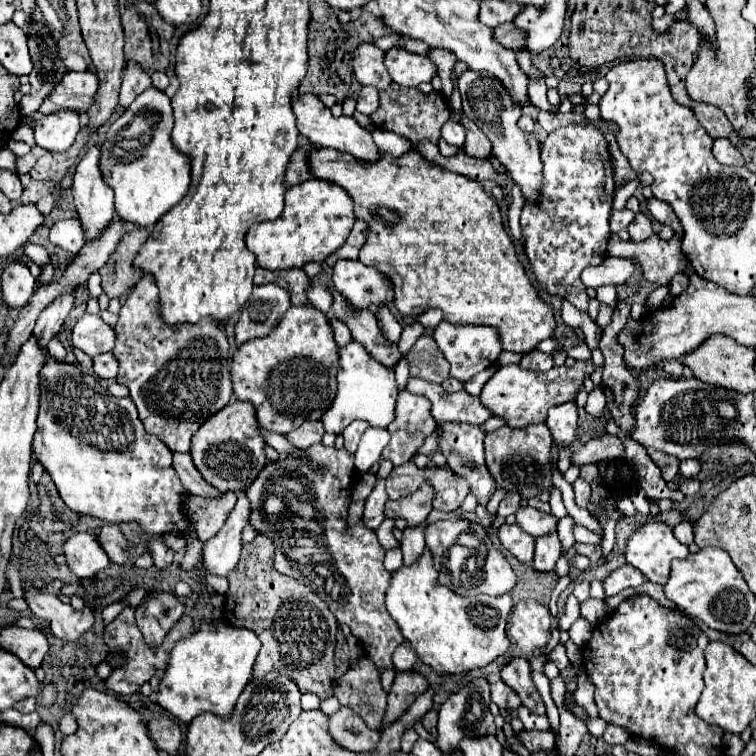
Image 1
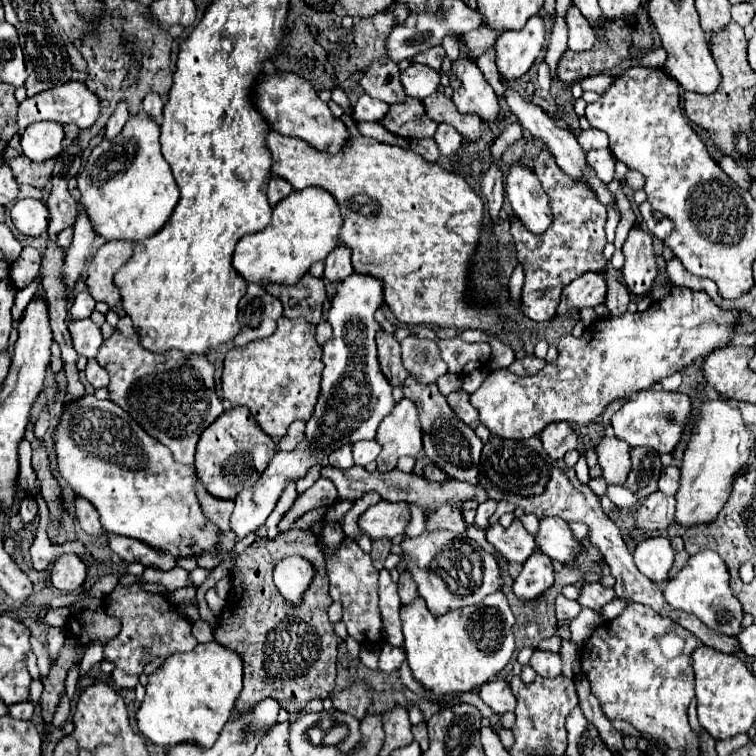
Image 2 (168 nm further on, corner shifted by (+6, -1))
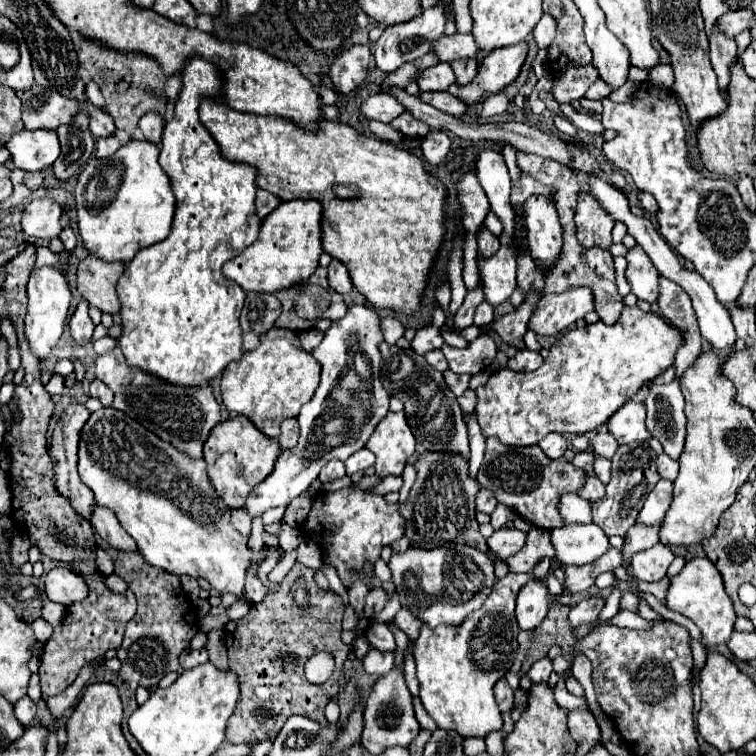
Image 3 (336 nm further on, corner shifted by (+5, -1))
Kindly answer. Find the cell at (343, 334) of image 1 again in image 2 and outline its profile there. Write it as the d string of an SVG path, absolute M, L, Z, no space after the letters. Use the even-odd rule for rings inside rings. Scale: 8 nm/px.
M320 321L316 327L316 341L324 345L328 339L332 339L332 327L328 325L328 321Z

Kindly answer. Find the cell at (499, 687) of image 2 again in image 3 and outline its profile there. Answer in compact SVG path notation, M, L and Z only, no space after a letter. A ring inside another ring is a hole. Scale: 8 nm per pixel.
M499 679L497 685L495 685L495 699L497 699L497 705L501 711L507 711L507 709L513 709L513 689L509 687L507 679Z

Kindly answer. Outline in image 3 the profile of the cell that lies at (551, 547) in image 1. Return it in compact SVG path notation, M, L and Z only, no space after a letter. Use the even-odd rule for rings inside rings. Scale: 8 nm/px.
M531 579L517 595L515 617L519 627L523 631L537 629L537 625L541 625L541 621L547 615L547 605L549 605L549 591L545 581Z

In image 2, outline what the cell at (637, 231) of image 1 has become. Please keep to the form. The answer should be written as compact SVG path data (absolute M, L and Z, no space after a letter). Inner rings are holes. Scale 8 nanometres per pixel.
M632 227L622 247L626 263L622 267L624 283L634 295L650 295L656 279L656 263L652 251L652 237L642 227Z

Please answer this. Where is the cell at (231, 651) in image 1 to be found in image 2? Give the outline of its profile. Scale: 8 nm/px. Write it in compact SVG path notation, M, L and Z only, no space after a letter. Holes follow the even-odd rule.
M216 641L198 643L190 653L172 653L148 675L146 697L136 713L138 729L156 745L172 747L194 741L212 747L242 689L242 657Z

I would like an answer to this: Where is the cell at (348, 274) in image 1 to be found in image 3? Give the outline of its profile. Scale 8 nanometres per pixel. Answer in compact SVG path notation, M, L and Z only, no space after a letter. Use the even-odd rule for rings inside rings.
M351 305L347 307L347 315L339 321L333 321L319 347L313 349L311 355L321 363L321 383L313 399L301 407L297 417L301 427L299 445L283 451L273 473L247 497L245 507L251 517L263 515L267 509L279 505L289 505L295 497L309 489L311 481L331 459L345 461L357 449L363 449L377 423L389 413L389 393L379 381L379 343L383 341L379 321L381 319L373 307ZM355 355L365 359L365 367L355 365Z

